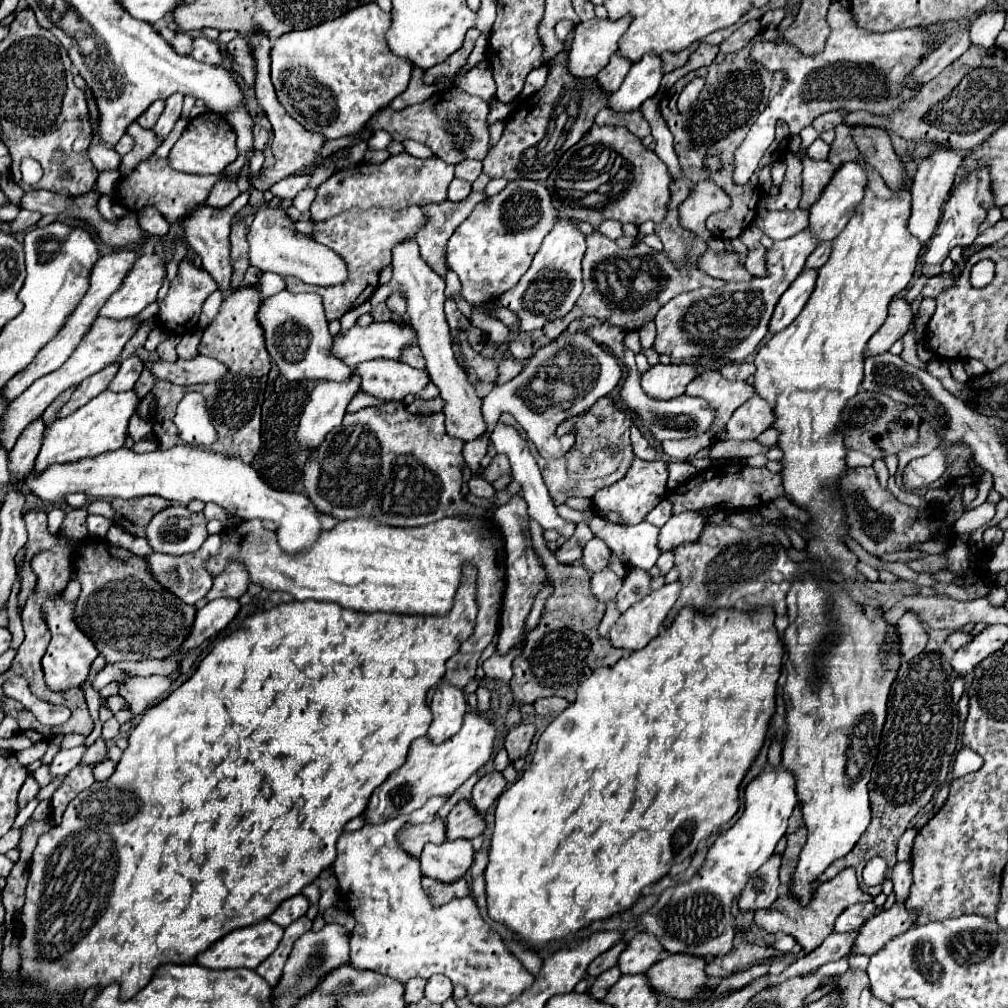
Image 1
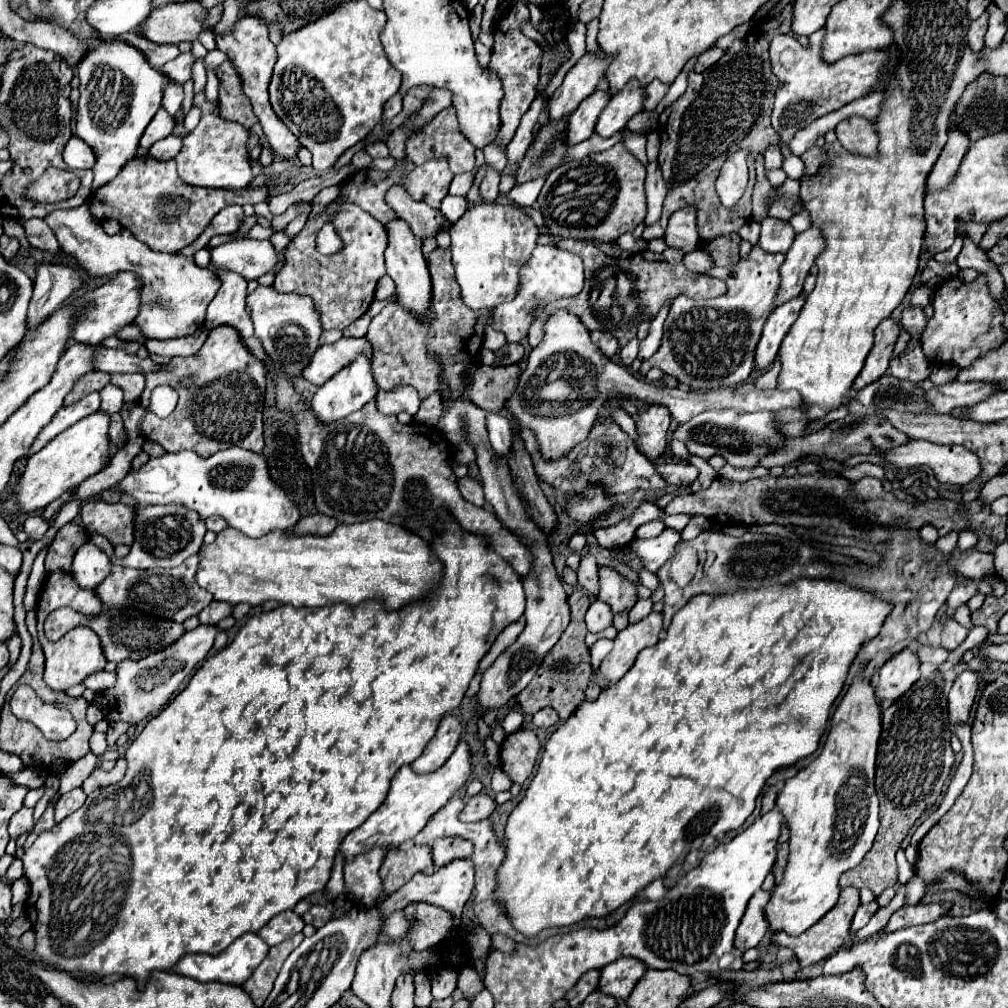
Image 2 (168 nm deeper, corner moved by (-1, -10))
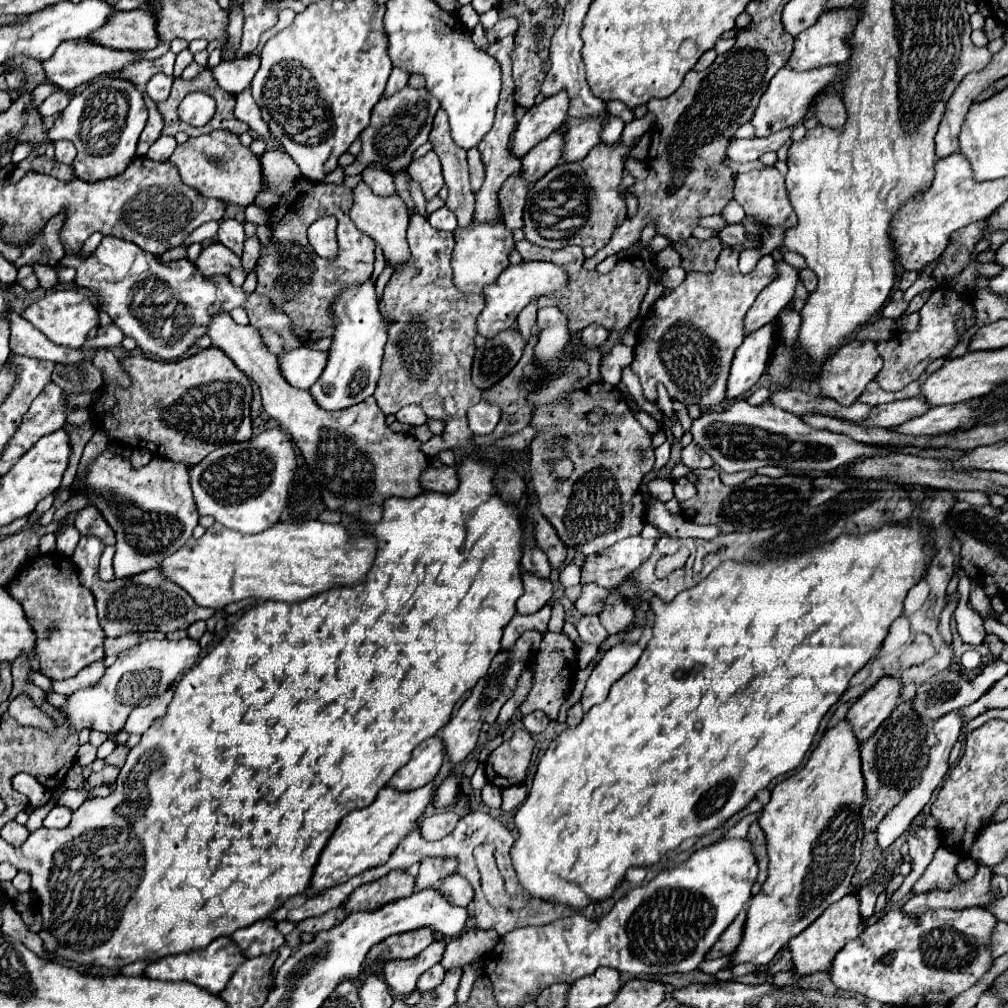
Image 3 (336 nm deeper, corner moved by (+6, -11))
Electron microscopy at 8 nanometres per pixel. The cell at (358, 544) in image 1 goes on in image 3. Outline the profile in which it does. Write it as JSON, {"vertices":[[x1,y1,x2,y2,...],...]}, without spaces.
{"vertices":[[320,521,276,523,258,535,240,535,238,531,214,523,212,527,206,529,206,533,200,539,190,537,176,553,164,557,158,563,158,569,168,581,180,585,200,607,222,609,224,605,246,597,296,603,312,595,318,595,334,585,354,585,364,579,372,565,374,555,376,555,374,541,364,533,360,533,358,537,350,537,344,523,336,525]]}

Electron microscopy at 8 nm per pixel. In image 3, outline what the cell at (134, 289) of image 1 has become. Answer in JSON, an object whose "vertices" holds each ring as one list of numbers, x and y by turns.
{"vertices":[[68,289,68,291,54,291,42,297,40,301,32,303,22,311,22,317,32,323,38,331,42,331,52,343,62,345,62,347,72,347,78,349,84,345,86,335,92,327,98,327,98,315,100,309,98,305,92,305,92,299,88,293,78,291,78,289]]}

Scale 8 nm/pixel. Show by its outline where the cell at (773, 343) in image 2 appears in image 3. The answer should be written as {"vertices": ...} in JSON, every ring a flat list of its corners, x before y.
{"vertices":[[764,325,764,329,758,329,756,333,752,333,752,337,746,337,744,343,736,349,728,375,726,399,732,401,744,397,756,385,768,365,770,353,772,325]]}

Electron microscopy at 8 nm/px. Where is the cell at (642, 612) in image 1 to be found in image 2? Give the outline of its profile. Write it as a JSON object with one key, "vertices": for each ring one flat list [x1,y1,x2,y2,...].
{"vertices":[[651,612,647,618,629,624,625,630,617,634,613,640,613,650,603,658,601,672,609,680,609,684,615,684,621,676,627,674,627,670,633,666,635,656,647,648,659,642,659,632,663,628,663,612]]}

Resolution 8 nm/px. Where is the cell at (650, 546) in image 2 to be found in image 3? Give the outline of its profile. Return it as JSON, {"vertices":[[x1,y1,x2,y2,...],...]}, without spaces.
{"vertices":[[628,537,628,539,622,539,616,545,612,545,612,549,604,549,604,551,600,551,600,553,584,559,580,585,596,583,596,585,606,587,606,589,618,587,632,571,636,571,642,565,642,561,652,553,652,549,654,549,654,539,644,539,644,537]]}

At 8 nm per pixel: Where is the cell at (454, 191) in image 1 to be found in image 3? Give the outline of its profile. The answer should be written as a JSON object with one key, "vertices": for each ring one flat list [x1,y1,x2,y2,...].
{"vertices":[[440,207,438,211,434,211,428,217,428,221,432,227,436,227,440,231,454,231,456,229,456,217,448,207]]}

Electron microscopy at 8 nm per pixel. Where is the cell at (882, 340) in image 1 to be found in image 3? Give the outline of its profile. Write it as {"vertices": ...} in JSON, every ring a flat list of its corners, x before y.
{"vertices":[[850,341,846,345,842,345,836,355,832,355,826,363,824,369,818,375,818,385,820,385,820,397,830,397,834,401,838,401,840,405,848,407,852,405,864,391,864,387,878,375,878,371,882,369,882,357,876,351,876,343,872,341]]}

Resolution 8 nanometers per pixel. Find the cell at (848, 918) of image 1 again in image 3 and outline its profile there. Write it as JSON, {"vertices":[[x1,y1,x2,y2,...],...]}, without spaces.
{"vertices":[[874,881,874,883,868,883,860,889,858,897,860,897,860,915,864,919,870,919,870,915,874,913,874,903,878,899,878,895,884,891,884,883,882,881]]}

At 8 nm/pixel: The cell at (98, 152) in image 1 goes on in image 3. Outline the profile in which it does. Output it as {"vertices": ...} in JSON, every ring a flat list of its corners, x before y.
{"vertices":[[54,141,54,155,60,163,66,163,70,165,76,157,76,149,74,149,74,143,72,141]]}

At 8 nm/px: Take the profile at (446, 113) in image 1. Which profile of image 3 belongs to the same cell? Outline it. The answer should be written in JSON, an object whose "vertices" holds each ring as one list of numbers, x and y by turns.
{"vertices":[[440,107,434,119,434,127,430,133,430,143,434,145,434,153,440,157,444,181,448,187,446,207,454,211,458,219,456,229,464,229,472,223,475,212,475,194,472,193,468,165,466,165,466,149,458,147,450,137,448,115]]}

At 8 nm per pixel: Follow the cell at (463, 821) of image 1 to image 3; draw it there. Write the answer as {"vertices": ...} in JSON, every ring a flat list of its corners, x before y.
{"vertices":[[426,857,420,863,420,873,416,877,418,889,428,889,440,885,448,875,456,873,456,861,452,859,440,859,440,857]]}

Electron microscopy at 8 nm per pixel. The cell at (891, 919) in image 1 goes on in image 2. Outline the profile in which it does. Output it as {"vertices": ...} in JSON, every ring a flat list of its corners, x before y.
{"vertices":[[915,904,915,906,903,906,899,908,891,920,887,922,887,926,883,928,883,932,895,932,901,928,909,928,909,926,917,926,917,924,927,924,927,922,935,922,937,918,941,918,947,912,947,904]]}

